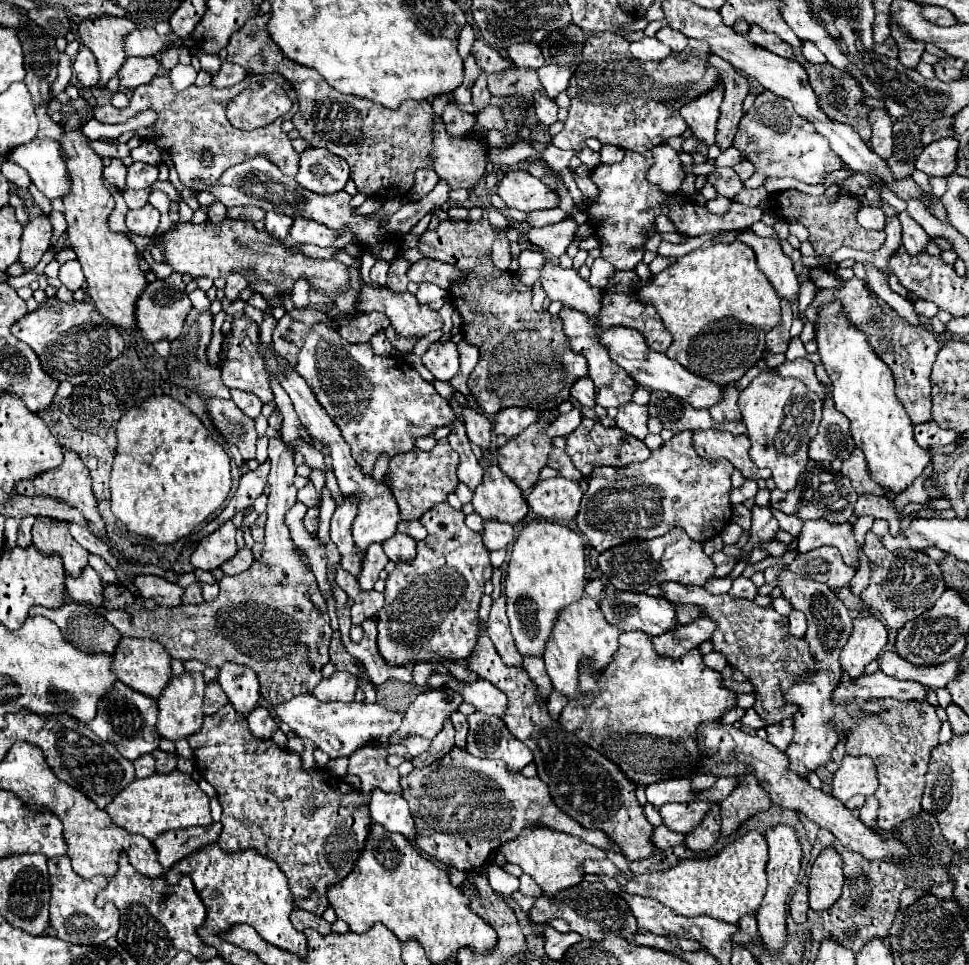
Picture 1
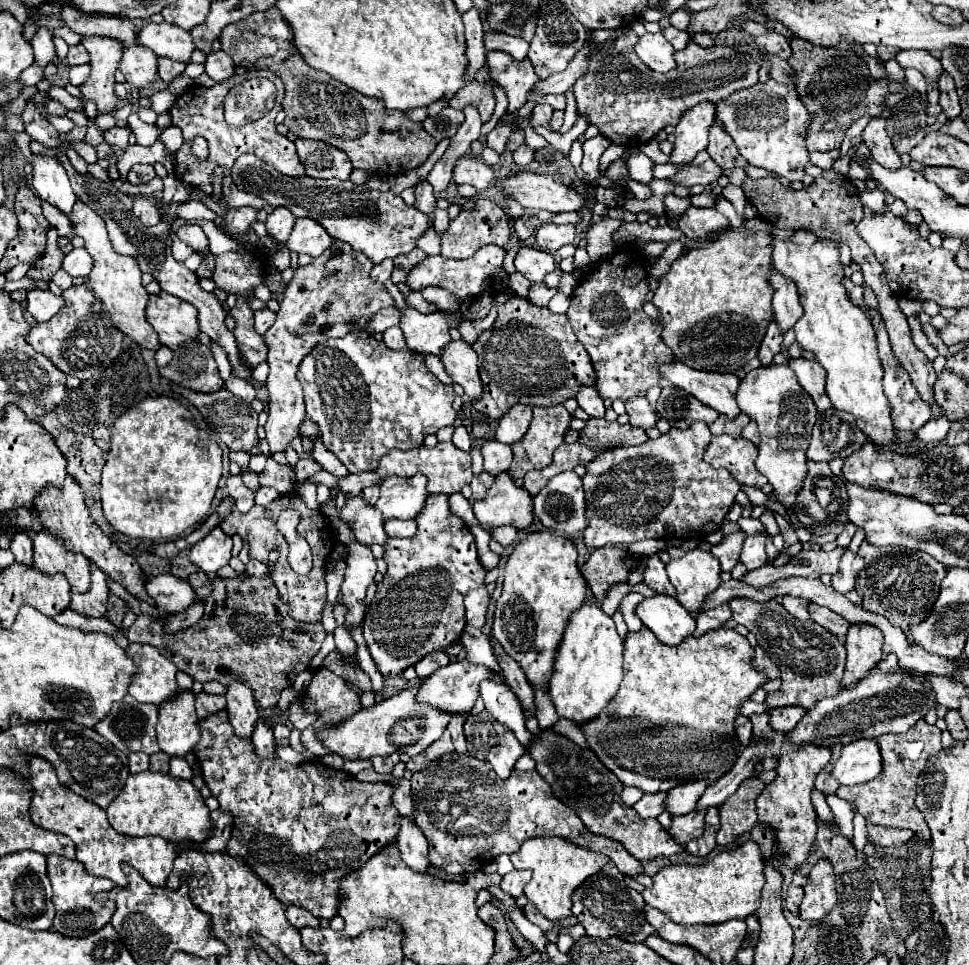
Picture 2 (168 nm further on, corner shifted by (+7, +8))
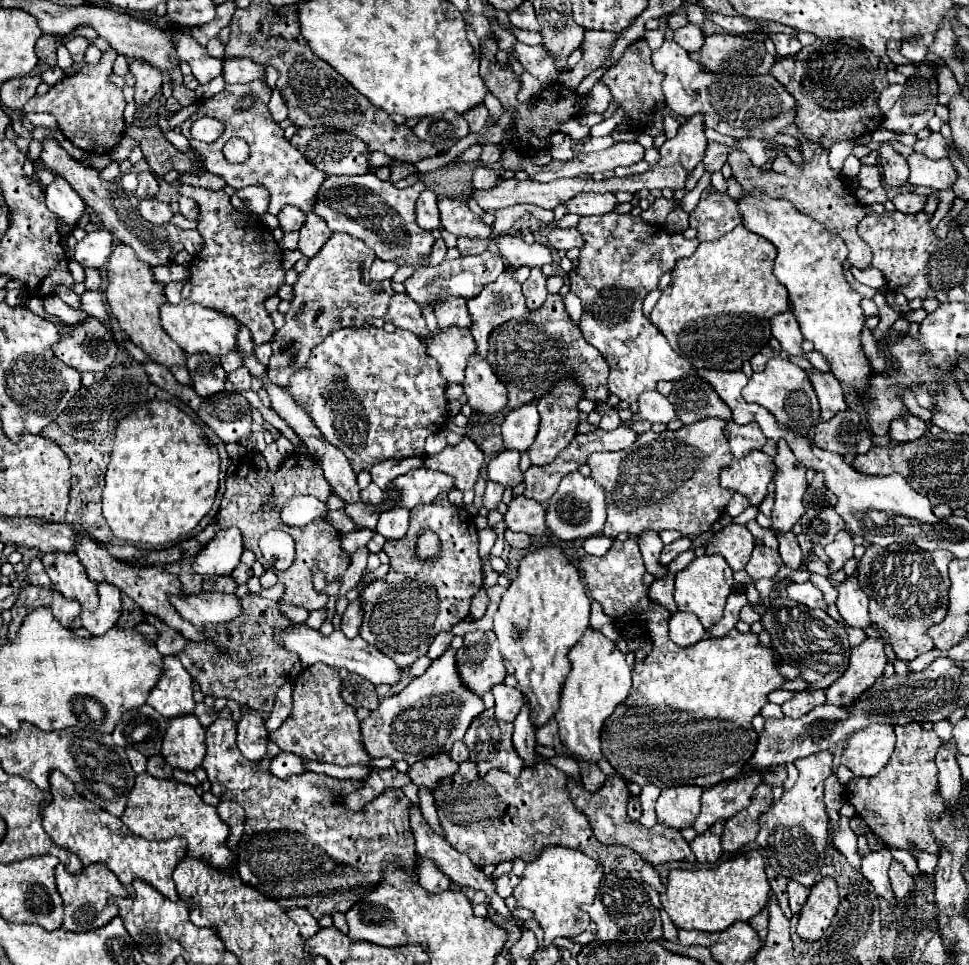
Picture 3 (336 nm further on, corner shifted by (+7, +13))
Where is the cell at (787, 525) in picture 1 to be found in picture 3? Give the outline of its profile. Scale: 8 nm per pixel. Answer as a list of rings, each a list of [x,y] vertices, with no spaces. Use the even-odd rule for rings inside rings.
[[[790,530],[790,532],[782,532],[778,534],[778,542],[780,542],[780,556],[782,556],[782,562],[792,568],[792,570],[798,570],[798,566],[802,564],[802,552],[800,552],[800,546],[798,546],[798,540],[796,540],[796,534]]]

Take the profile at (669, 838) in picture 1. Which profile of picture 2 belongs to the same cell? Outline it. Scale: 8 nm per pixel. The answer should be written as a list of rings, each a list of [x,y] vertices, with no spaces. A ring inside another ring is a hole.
[[[698,809],[698,811],[692,811],[688,815],[674,817],[668,833],[680,845],[686,845],[690,839],[698,839],[704,833],[704,817],[706,817],[706,809]]]

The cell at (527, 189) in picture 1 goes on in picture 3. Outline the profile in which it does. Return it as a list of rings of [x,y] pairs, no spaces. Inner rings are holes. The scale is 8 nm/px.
[[[582,192],[576,194],[574,198],[566,200],[564,206],[568,212],[578,214],[578,216],[590,216],[590,214],[608,214],[616,206],[616,198],[612,194],[594,194],[594,192]]]

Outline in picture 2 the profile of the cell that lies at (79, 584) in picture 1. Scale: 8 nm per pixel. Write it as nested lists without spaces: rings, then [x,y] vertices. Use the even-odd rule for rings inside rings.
[[[92,569],[92,587],[88,593],[72,593],[70,609],[86,617],[106,617],[108,607],[108,577],[100,569]]]

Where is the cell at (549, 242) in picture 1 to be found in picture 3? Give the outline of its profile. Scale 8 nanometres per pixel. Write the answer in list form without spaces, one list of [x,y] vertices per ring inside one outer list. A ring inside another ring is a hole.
[[[554,226],[548,234],[548,244],[554,250],[570,250],[574,246],[580,248],[584,244],[584,238],[576,228],[558,228],[558,226]]]

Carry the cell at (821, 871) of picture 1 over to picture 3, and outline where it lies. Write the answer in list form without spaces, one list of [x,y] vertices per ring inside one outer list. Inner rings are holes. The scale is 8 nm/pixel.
[[[822,878],[816,882],[814,888],[810,888],[808,900],[800,912],[800,922],[796,928],[798,936],[806,940],[818,940],[830,926],[838,904],[840,898],[836,882],[832,878]]]

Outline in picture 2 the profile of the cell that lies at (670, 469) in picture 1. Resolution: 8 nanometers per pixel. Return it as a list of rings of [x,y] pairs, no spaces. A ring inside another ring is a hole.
[[[692,423],[684,431],[670,429],[670,433],[660,435],[656,441],[646,441],[636,447],[618,447],[592,459],[586,465],[588,473],[582,479],[590,519],[590,525],[584,531],[584,543],[598,549],[608,543],[630,545],[640,539],[698,539],[718,531],[734,505],[740,485],[730,473],[718,473],[702,459],[706,445],[710,445],[710,437],[712,433],[706,423]]]

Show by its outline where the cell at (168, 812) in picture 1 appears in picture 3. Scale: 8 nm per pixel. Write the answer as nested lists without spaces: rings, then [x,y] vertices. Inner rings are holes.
[[[138,774],[136,784],[128,796],[128,806],[120,816],[122,824],[128,826],[130,832],[148,840],[166,840],[166,838],[186,838],[188,856],[204,858],[208,864],[218,868],[230,868],[234,854],[226,846],[228,826],[218,818],[216,808],[202,802],[200,794],[188,784],[180,784],[176,780],[162,780],[150,774]]]

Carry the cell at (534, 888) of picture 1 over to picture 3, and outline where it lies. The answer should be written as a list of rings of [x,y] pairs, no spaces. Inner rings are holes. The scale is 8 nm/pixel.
[[[514,872],[500,876],[500,878],[496,880],[496,892],[498,892],[498,896],[502,896],[502,898],[512,896],[512,890],[514,890],[514,886],[516,886],[518,882],[520,882],[520,878],[518,878]]]

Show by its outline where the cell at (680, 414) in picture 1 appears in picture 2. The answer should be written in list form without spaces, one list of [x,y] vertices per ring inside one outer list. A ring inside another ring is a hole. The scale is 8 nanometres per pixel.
[[[678,387],[662,389],[662,401],[666,401],[666,411],[660,411],[660,417],[676,429],[688,429],[690,423],[696,421],[714,423],[720,417],[718,411],[702,405],[696,397],[690,397],[690,393]]]

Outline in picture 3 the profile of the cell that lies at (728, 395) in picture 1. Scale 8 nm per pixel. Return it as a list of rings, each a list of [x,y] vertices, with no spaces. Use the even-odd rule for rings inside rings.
[[[728,420],[726,428],[724,428],[724,436],[728,440],[732,454],[738,458],[742,458],[742,454],[746,454],[750,450],[762,450],[762,446],[766,442],[766,436],[754,422],[750,422],[746,426],[738,426],[732,420]]]

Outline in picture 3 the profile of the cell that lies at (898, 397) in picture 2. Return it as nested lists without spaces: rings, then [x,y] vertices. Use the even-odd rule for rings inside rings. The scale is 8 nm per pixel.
[[[906,414],[904,418],[894,418],[890,422],[890,436],[896,442],[918,440],[920,436],[924,436],[926,430],[928,430],[928,424],[914,414]]]

